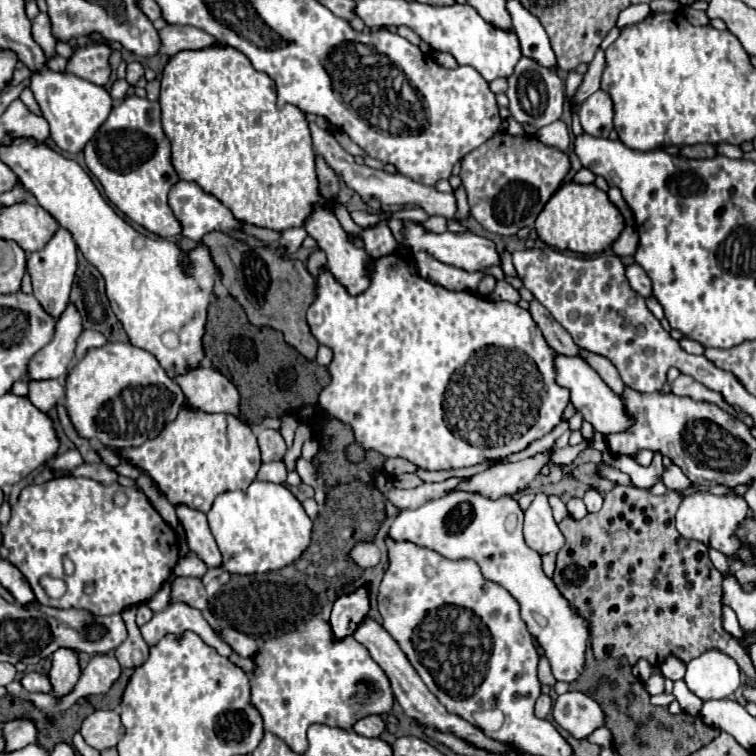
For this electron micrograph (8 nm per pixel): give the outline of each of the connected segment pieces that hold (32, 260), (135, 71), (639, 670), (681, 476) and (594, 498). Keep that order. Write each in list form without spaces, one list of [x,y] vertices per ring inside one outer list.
[[[59,229],[55,233],[55,237],[41,251],[29,253],[27,273],[31,275],[33,295],[49,315],[59,317],[63,313],[63,309],[67,307],[71,285],[75,281],[75,271],[77,271],[77,245],[75,245],[71,233],[65,229]]]
[[[133,61],[133,63],[129,63],[127,65],[127,83],[131,85],[131,87],[135,87],[137,85],[137,81],[143,77],[143,65],[139,63],[139,61]]]
[[[639,659],[639,661],[633,665],[633,675],[639,677],[641,681],[647,681],[649,675],[651,675],[651,669],[653,669],[653,667],[651,667],[645,659]]]
[[[671,463],[671,467],[667,467],[667,469],[663,469],[663,483],[667,489],[675,489],[675,491],[687,489],[691,485],[691,481],[685,477],[685,473],[675,463]]]
[[[589,487],[583,497],[583,500],[585,505],[587,505],[587,511],[589,511],[589,513],[595,513],[595,511],[599,511],[604,501],[597,487]]]

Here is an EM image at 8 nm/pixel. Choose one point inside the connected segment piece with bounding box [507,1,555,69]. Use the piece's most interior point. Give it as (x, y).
(534, 42)

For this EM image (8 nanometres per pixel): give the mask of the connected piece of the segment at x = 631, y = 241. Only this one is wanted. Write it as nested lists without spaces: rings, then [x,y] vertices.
[[[627,225],[623,229],[623,233],[619,235],[619,239],[611,245],[611,249],[613,249],[615,255],[625,257],[625,255],[633,255],[637,245],[639,245],[639,235],[637,235],[637,231],[631,225]]]

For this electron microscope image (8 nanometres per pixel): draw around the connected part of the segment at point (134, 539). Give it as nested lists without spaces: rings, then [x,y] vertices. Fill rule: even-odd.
[[[65,475],[41,485],[27,485],[21,491],[3,531],[1,553],[25,575],[41,605],[81,607],[93,615],[113,615],[125,607],[149,601],[157,593],[177,565],[179,543],[175,531],[139,489],[121,487],[119,483],[103,487],[93,479]],[[115,491],[127,495],[123,507],[113,503]],[[63,557],[73,561],[73,575],[65,573]],[[41,575],[63,579],[67,593],[61,599],[51,599],[39,585]],[[87,581],[95,583],[93,595],[83,593]]]

